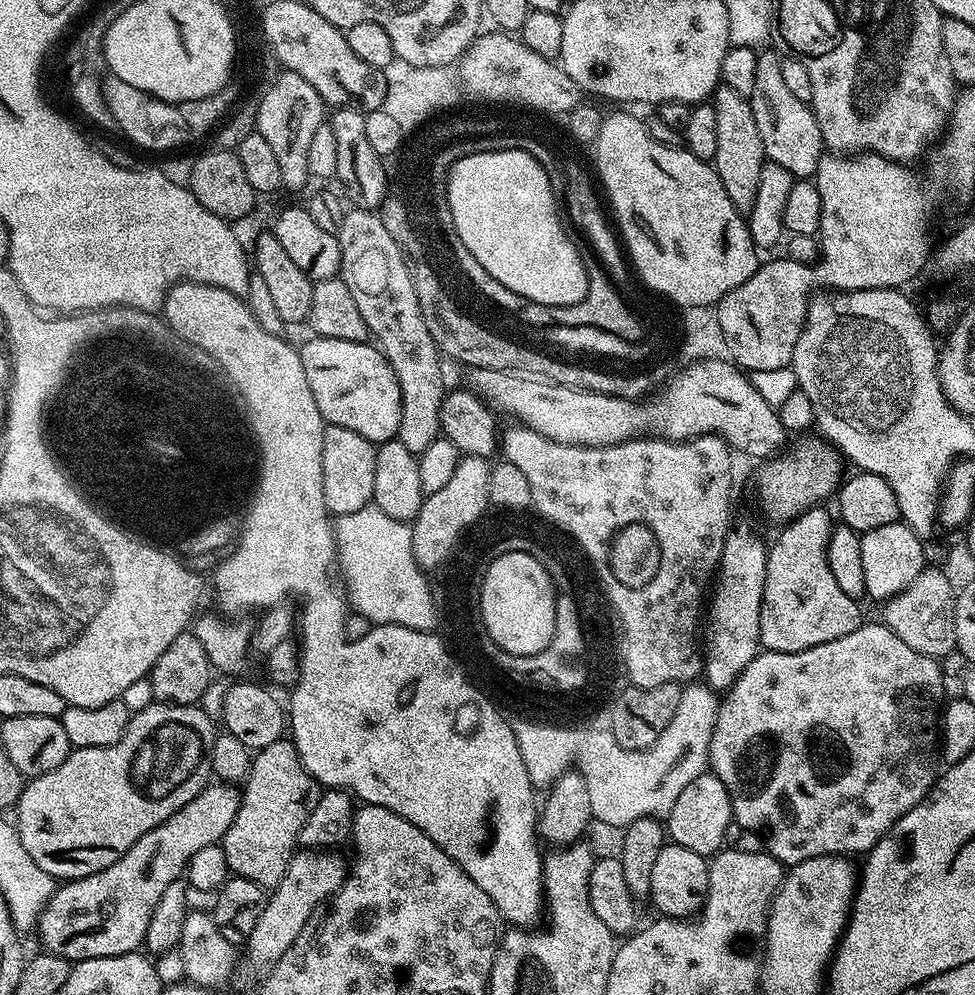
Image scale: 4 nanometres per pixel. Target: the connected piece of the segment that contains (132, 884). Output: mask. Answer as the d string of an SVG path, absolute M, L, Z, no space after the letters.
M209 782L186 806L182 806L166 822L154 826L114 866L81 880L69 880L55 889L38 923L44 939L43 951L79 962L90 958L106 958L135 952L146 938L150 914L162 902L162 894L170 882L185 875L190 858L211 844L220 844L230 822L238 814L241 789L231 783Z

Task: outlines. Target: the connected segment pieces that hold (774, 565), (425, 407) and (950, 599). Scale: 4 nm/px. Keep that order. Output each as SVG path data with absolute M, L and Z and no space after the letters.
M813 506L800 513L795 520L787 521L776 541L771 541L766 562L766 586L762 594L760 615L760 646L769 652L797 652L810 650L810 646L822 646L822 642L834 642L846 634L854 634L862 623L861 605L838 586L830 571L826 550L834 527L834 516L824 506Z
M357 207L345 211L344 217L340 220L340 229L335 233L340 247L339 279L346 282L346 290L350 290L358 306L358 314L362 314L371 339L384 353L398 378L398 386L402 394L402 422L396 431L397 437L402 442L402 446L406 446L406 450L422 453L426 450L426 446L430 446L430 442L441 439L440 411L446 385L444 385L444 368L440 365L442 353L423 320L408 261L402 249L394 242L390 230L386 230L386 226L383 225L382 216L375 211Z
M925 567L923 572L906 586L897 596L883 601L884 616L882 622L910 650L918 650L918 654L926 654L937 658L953 655L956 646L956 597L957 589L952 589L952 580L943 567Z

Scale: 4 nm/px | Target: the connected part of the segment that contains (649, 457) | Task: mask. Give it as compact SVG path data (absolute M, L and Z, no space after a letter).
M519 422L513 423L511 426L513 428L508 428L505 432L503 429L502 432L502 456L503 459L509 460L514 466L518 466L518 470L522 470L522 474L526 474L526 482L530 482L532 508L535 511L540 511L550 523L557 524L562 531L569 532L580 543L581 550L592 559L601 585L605 582L614 582L614 576L618 576L624 584L628 584L628 588L652 586L652 590L636 590L632 596L628 596L628 594L620 596L618 590L612 590L612 593L606 597L607 602L612 604L619 617L619 628L624 634L622 650L625 652L627 679L632 680L632 682L646 682L646 670L658 670L658 666L662 666L662 654L672 654L674 684L683 686L699 681L704 670L704 657L698 647L698 629L702 624L702 605L706 600L706 589L709 587L714 573L720 567L720 555L730 531L728 519L732 516L732 459L734 459L734 453L729 448L728 443L721 436L710 435L695 436L693 440L677 441L637 438L621 444L595 448L594 446L554 442Z

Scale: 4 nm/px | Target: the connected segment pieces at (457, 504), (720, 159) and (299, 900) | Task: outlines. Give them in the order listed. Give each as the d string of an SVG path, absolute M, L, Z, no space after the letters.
M461 455L458 467L446 481L446 486L442 486L442 490L434 490L425 495L416 519L411 521L412 549L421 568L427 570L436 565L436 560L440 560L444 552L448 552L448 544L453 544L456 532L460 532L460 528L464 528L464 524L468 524L468 520L472 520L476 512L484 516L489 511L491 473L492 464L485 457Z
M720 86L712 93L710 103L718 125L718 150L714 161L716 173L718 178L722 178L722 186L726 186L732 205L741 214L747 214L754 206L754 197L758 195L758 178L762 178L762 166L766 159L762 137L758 135L758 126L754 122L752 101L738 94L738 90Z
M300 850L293 855L282 882L278 882L278 886L269 895L268 904L262 910L262 918L258 918L258 926L254 926L254 930L248 935L246 949L248 948L250 963L265 964L265 966L275 964L278 958L282 958L282 954L286 954L286 950L290 950L290 946L296 941L298 934L302 934L309 927L308 919L315 914L316 903L324 899L327 901L335 896L338 889L344 885L346 860L336 855L340 854L333 854L328 850Z

